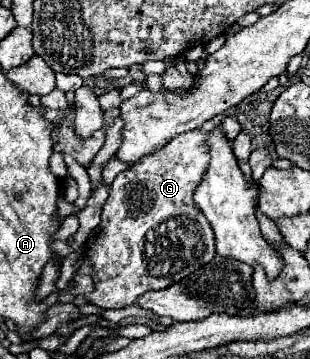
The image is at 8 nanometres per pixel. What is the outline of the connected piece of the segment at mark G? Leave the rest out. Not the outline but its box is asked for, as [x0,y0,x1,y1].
[84,131,214,309]

